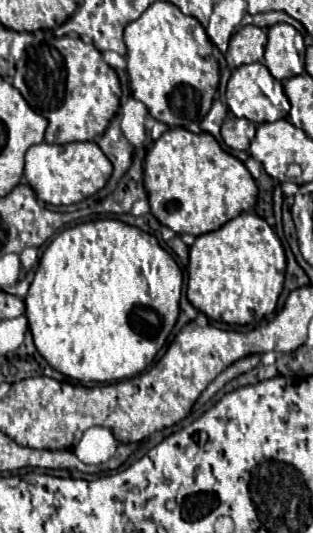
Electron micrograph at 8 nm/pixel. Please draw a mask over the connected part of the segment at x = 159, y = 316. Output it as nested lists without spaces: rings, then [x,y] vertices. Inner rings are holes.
[[[94,220],[94,222],[86,222],[86,224],[78,224],[78,226],[62,230],[48,244],[48,248],[44,250],[44,254],[40,258],[40,266],[36,270],[34,282],[30,284],[30,290],[28,290],[28,296],[24,302],[26,302],[26,318],[28,318],[30,332],[34,336],[34,344],[38,348],[38,352],[44,356],[44,360],[54,370],[58,370],[64,376],[70,376],[74,380],[80,380],[80,382],[118,382],[118,380],[128,380],[128,378],[140,374],[154,360],[158,350],[164,346],[164,342],[178,318],[180,292],[182,292],[182,272],[180,272],[178,264],[174,262],[174,258],[158,244],[158,240],[152,234],[146,234],[120,220]]]

